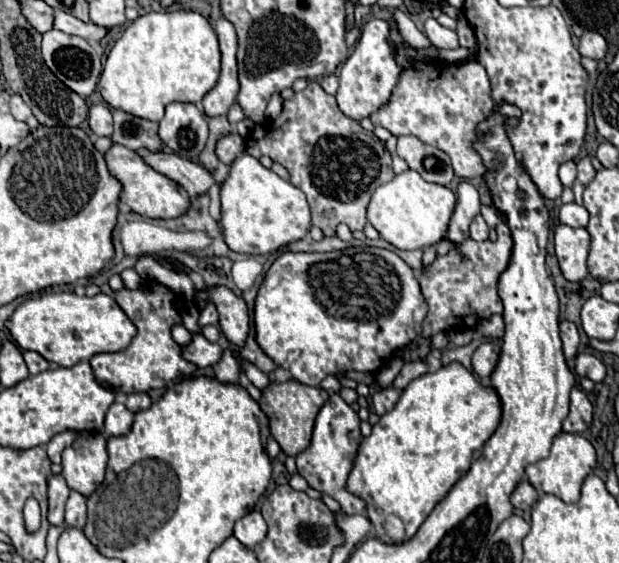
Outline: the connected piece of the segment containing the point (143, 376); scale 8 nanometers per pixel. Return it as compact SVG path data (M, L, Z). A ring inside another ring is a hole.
M150 283L144 289L120 289L114 293L116 303L128 315L128 319L136 325L138 333L132 343L118 351L118 353L98 353L90 359L94 375L100 383L110 385L116 391L136 393L136 391L150 391L156 387L166 387L166 383L192 377L196 373L196 365L182 359L182 347L174 343L170 331L174 325L182 325L182 317L178 311L176 293L162 285Z

